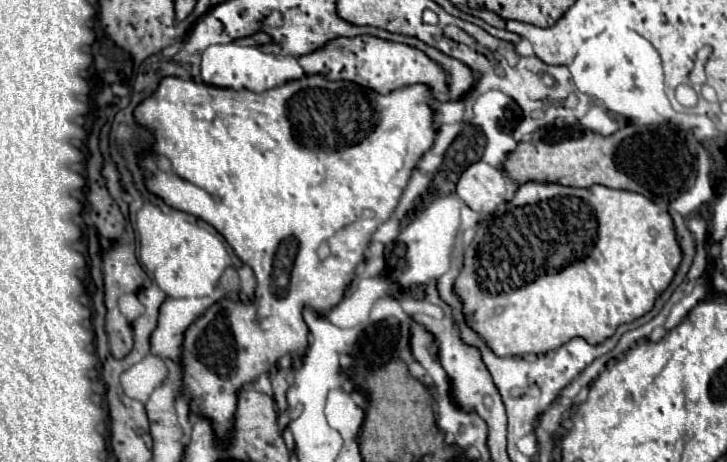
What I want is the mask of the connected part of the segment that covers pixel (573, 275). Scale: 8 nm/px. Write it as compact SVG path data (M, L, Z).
M526 182L518 188L516 196L506 204L500 206L494 214L490 214L486 220L482 220L474 240L470 246L464 250L464 268L460 276L456 278L456 292L464 300L464 314L468 324L486 338L486 344L494 350L498 356L524 356L524 354L540 354L554 350L562 344L566 344L574 336L586 338L590 344L602 344L606 338L610 338L620 324L632 322L646 314L656 298L670 286L678 266L682 262L682 248L676 236L676 228L672 222L672 216L668 210L662 210L654 200L630 192L630 190L614 190L602 184L594 184L590 188L572 188L572 186L562 186L562 184L552 184L552 182Z

